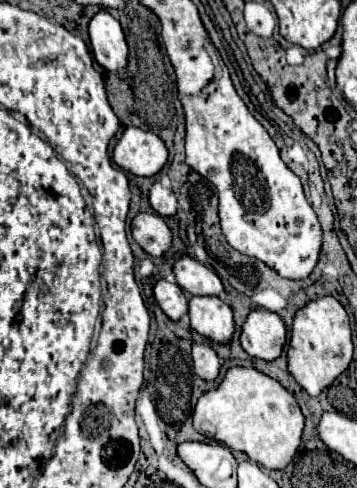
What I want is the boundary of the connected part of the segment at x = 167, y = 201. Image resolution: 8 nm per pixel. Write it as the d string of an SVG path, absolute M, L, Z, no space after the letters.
M153 182L149 188L149 204L161 216L173 216L177 212L177 198L173 190L161 186L161 182Z

